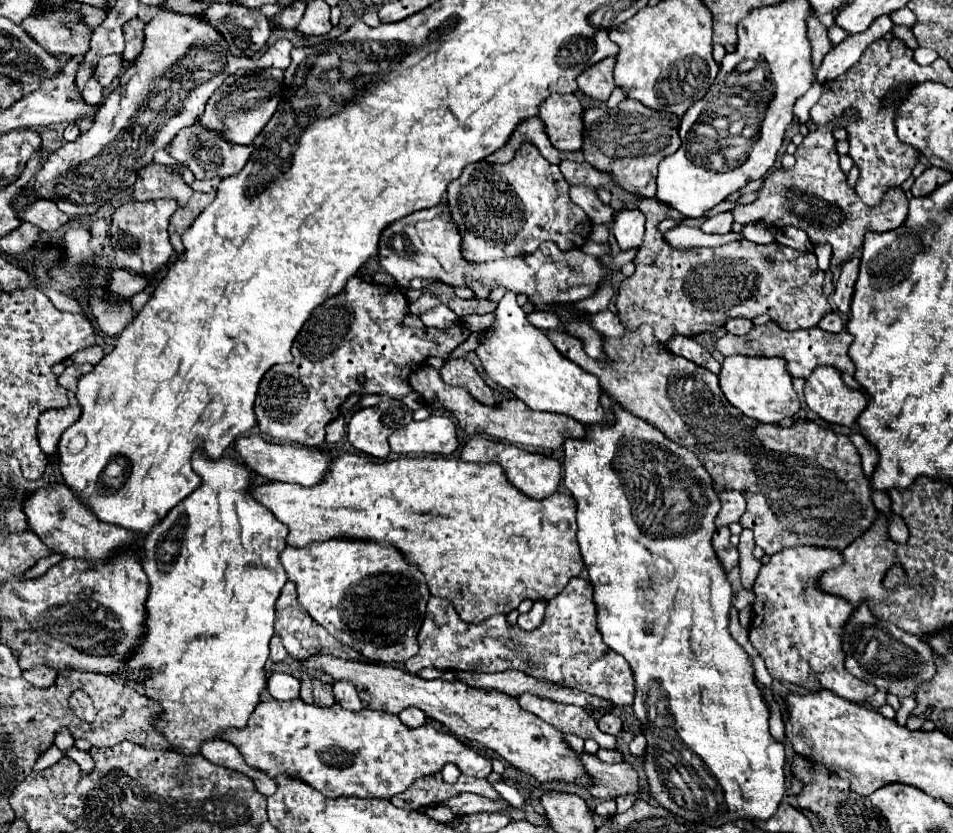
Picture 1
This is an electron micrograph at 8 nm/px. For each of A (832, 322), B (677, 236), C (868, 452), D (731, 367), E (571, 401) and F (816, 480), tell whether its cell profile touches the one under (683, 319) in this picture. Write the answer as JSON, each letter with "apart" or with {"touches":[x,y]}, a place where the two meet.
{"A":{"touches":[824,315]},"B":{"touches":[696,247]},"C":"apart","D":"apart","E":"apart","F":{"touches":[653,330]}}

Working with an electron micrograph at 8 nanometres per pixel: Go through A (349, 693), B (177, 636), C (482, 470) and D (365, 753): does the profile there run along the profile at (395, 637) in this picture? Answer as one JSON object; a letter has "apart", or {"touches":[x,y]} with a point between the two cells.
{"A":"apart","B":{"touches":[281,563]},"C":{"touches":[376,540]},"D":"apart"}

